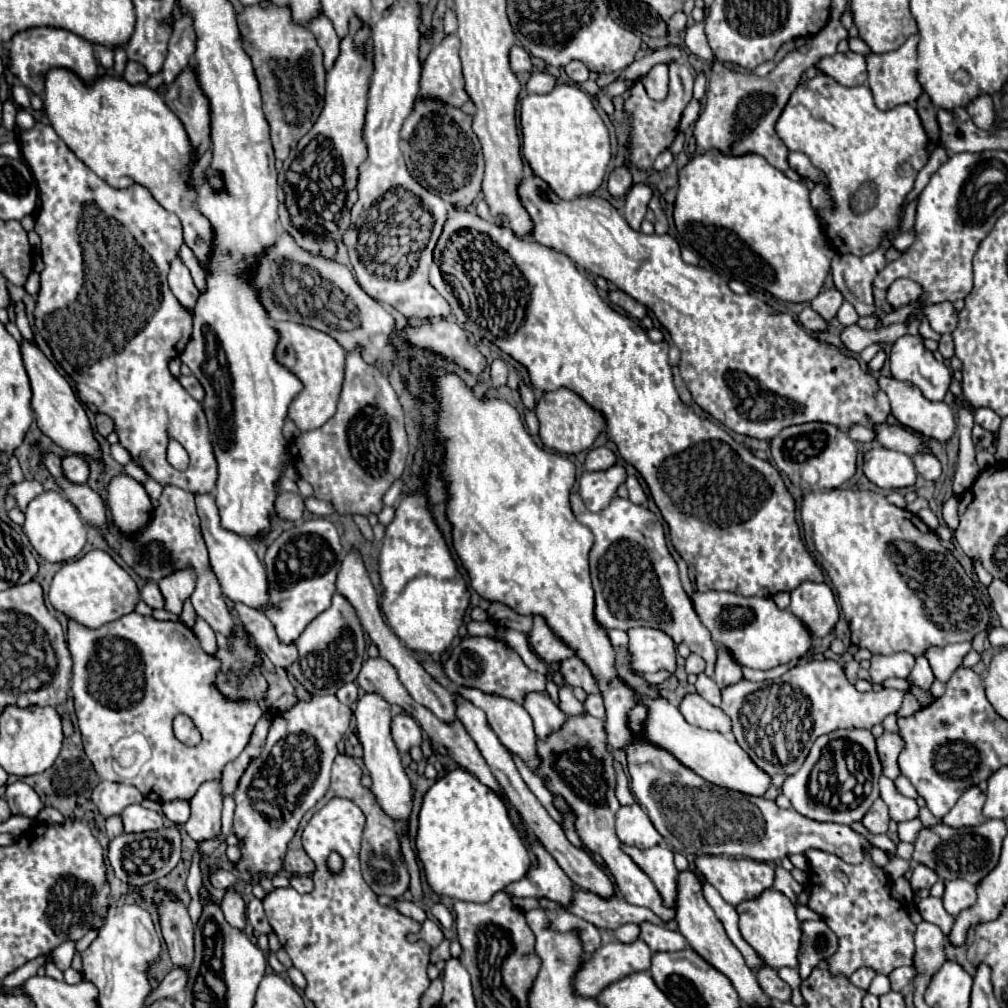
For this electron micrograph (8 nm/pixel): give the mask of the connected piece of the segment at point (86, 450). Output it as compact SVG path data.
M23 340L21 342L21 354L23 354L23 364L25 364L27 376L31 380L31 390L33 390L31 406L35 410L37 424L43 430L43 434L47 434L57 446L61 446L63 450L67 450L71 454L99 458L101 456L99 454L99 444L93 436L87 414L85 414L81 402L77 400L73 388L69 386L69 382L57 372L53 362L41 352L41 348L35 342Z

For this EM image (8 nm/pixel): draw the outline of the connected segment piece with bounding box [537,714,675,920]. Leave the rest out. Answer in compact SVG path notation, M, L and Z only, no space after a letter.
M589 714L585 716L569 716L565 726L559 732L553 732L545 742L537 738L537 750L541 750L541 774L549 774L549 790L557 790L557 794L561 794L569 806L573 806L573 812L577 814L577 832L583 840L583 844L587 846L587 850L593 850L593 854L599 854L605 862L605 866L609 868L609 872L615 878L615 886L617 892L635 906L645 906L649 910L653 910L661 920L669 920L675 916L673 908L667 908L663 904L661 894L657 892L655 884L651 882L651 878L621 850L621 840L617 838L613 826L615 826L615 812L617 812L617 798L615 798L615 772L613 772L613 756L607 750L607 740L605 740L605 730L603 730L603 720L593 718Z

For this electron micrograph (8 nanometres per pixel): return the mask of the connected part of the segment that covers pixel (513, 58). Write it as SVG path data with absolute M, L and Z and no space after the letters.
M513 46L509 52L509 62L513 72L529 72L531 70L531 58L521 46Z

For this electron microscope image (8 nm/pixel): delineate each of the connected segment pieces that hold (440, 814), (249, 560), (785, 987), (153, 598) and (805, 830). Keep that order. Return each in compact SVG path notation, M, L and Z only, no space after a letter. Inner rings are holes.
M465 768L445 774L429 788L419 812L415 842L433 892L455 900L489 902L497 890L521 880L531 866L531 854L523 846L501 796Z
M197 494L195 500L197 500L199 518L201 518L201 532L207 542L207 548L209 548L209 560L211 560L213 572L217 574L217 578L221 582L223 594L233 602L243 602L243 604L257 608L257 610L267 610L267 608L275 606L269 598L269 584L267 584L265 566L257 558L253 544L249 540L241 538L239 534L233 534L233 532L227 532L221 528L215 498L211 494L205 494L205 496Z
M769 966L761 968L759 974L757 974L757 980L759 980L761 990L769 998L779 1000L779 1002L789 1002L791 1000L791 986L787 982L783 982L773 968L769 968Z
M147 582L145 586L143 586L143 590L141 590L141 600L147 604L147 606L151 606L151 608L163 608L163 596L161 596L161 590L159 590L159 586L155 584L155 582Z
M633 740L627 750L631 790L637 802L645 806L657 832L667 844L683 854L719 854L719 856L747 856L751 860L775 864L789 854L803 854L809 848L819 848L839 856L849 864L863 862L863 850L873 844L847 824L813 822L793 808L779 808L773 800L763 796L747 796L735 790L715 786L689 768L681 766L669 752L657 750L641 740Z

